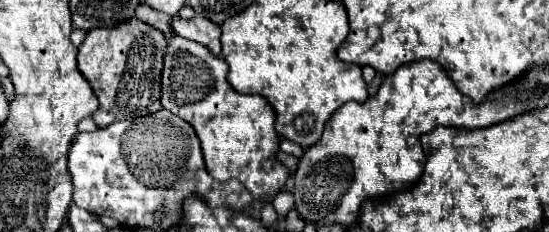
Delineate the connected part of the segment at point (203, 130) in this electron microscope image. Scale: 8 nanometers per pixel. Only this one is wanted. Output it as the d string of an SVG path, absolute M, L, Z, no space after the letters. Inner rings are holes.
M179 35L167 37L167 55L163 59L163 79L161 79L161 105L163 105L163 109L167 109L173 115L181 117L183 121L191 123L191 127L195 129L195 133L201 141L205 165L213 179L227 181L227 179L235 177L249 189L249 193L253 197L271 199L273 195L277 195L281 191L281 187L285 185L285 181L289 177L287 167L283 167L281 163L277 163L273 159L275 151L279 149L279 135L273 129L275 111L267 103L267 99L263 99L259 95L237 93L227 81L227 71L229 71L227 63L221 57L213 55L209 51L209 47L205 47L197 41L179 37Z

